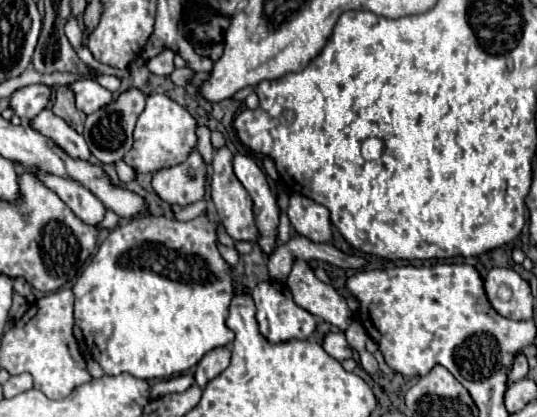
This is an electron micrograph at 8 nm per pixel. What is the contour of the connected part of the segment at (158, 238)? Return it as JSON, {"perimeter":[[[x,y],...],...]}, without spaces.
{"perimeter":[[[150,215],[118,225],[100,243],[72,293],[76,297],[74,321],[82,329],[94,361],[100,363],[106,375],[130,373],[146,381],[170,379],[196,367],[206,351],[230,347],[234,341],[234,333],[224,321],[236,295],[236,277],[218,251],[216,227],[206,215],[184,223],[164,215]]]}

